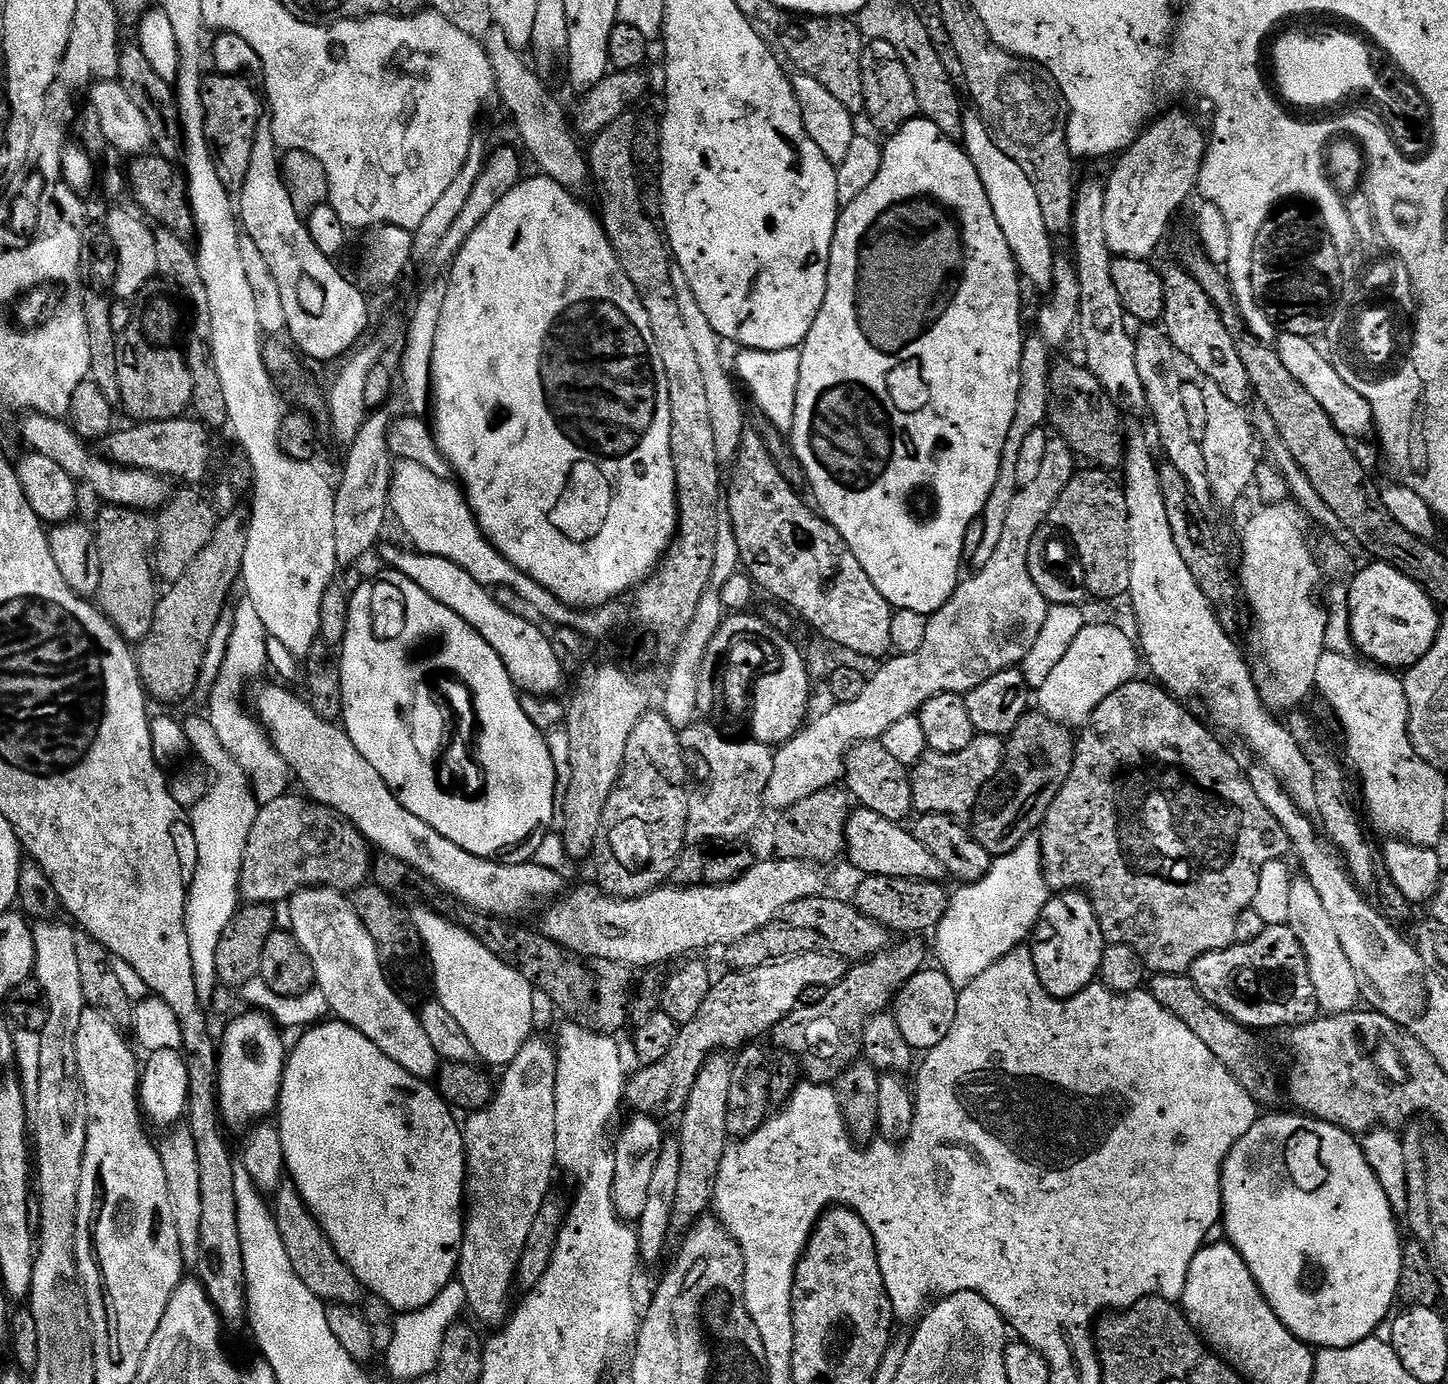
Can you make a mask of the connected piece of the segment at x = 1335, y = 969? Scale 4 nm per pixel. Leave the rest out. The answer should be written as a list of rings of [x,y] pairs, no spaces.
[[[1296,878],[1291,881],[1286,918],[1288,929],[1298,938],[1304,951],[1310,982],[1314,982],[1314,994],[1319,1011],[1324,1014],[1353,1011],[1362,1000],[1358,978],[1354,978],[1354,970],[1342,950],[1342,942],[1338,942],[1338,934],[1334,934],[1330,917],[1323,909],[1314,886],[1310,886],[1308,880]]]

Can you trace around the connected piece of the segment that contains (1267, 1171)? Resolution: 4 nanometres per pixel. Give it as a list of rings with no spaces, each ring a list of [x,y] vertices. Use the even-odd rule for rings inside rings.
[[[1291,1114],[1292,1116],[1264,1116],[1261,1115],[1238,1138],[1238,1142],[1230,1150],[1224,1160],[1224,1169],[1220,1171],[1220,1193],[1224,1210],[1222,1221],[1225,1226],[1227,1243],[1242,1254],[1250,1274],[1254,1274],[1254,1282],[1262,1290],[1266,1302],[1278,1314],[1278,1318],[1303,1344],[1322,1348],[1349,1348],[1358,1342],[1369,1339],[1372,1332],[1384,1319],[1389,1319],[1393,1311],[1392,1303],[1397,1303],[1399,1290],[1399,1271],[1402,1270],[1404,1249],[1400,1232],[1396,1229],[1397,1213],[1392,1211],[1386,1192],[1378,1182],[1374,1170],[1370,1170],[1370,1162],[1366,1162],[1364,1152],[1360,1148],[1360,1141],[1347,1128],[1339,1128],[1325,1120],[1317,1120],[1308,1114]]]

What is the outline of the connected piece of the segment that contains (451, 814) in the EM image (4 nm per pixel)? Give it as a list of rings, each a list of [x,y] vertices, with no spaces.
[[[393,570],[385,571],[385,576],[380,576],[377,580],[368,580],[355,593],[351,593],[348,601],[348,629],[346,630],[346,638],[342,645],[344,653],[338,656],[340,665],[340,681],[342,682],[342,702],[344,710],[342,713],[342,727],[348,733],[350,741],[354,742],[362,757],[366,758],[370,765],[374,766],[374,770],[378,770],[378,774],[382,774],[382,778],[386,782],[386,786],[398,798],[398,802],[406,810],[410,810],[410,814],[414,814],[414,818],[422,818],[422,822],[426,822],[426,826],[430,826],[434,830],[438,830],[438,834],[442,834],[442,838],[446,838],[450,842],[454,842],[454,846],[458,846],[462,850],[466,850],[470,854],[474,854],[483,860],[495,860],[497,862],[511,862],[513,864],[526,864],[533,859],[532,856],[536,852],[536,835],[539,832],[549,831],[552,828],[552,819],[554,818],[555,806],[558,803],[558,788],[556,792],[556,779],[558,773],[555,770],[554,760],[551,758],[550,746],[548,745],[548,737],[545,733],[540,732],[534,726],[534,722],[530,722],[530,718],[526,718],[526,714],[522,711],[520,705],[520,696],[518,689],[513,684],[510,674],[507,673],[506,666],[503,665],[502,658],[479,636],[474,629],[466,624],[454,612],[447,609],[442,602],[436,602],[434,598],[426,594],[421,586],[416,586],[408,577],[404,577],[402,573]]]

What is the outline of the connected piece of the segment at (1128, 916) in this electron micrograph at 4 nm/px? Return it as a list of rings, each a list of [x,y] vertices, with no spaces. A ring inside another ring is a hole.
[[[1135,678],[1114,690],[1094,710],[1086,727],[1080,732],[1081,736],[1079,733],[1070,778],[1066,778],[1066,786],[1062,786],[1058,798],[1054,798],[1038,832],[1040,857],[1044,863],[1044,880],[1053,893],[1075,890],[1087,896],[1094,906],[1098,926],[1108,944],[1130,946],[1130,950],[1134,950],[1143,960],[1149,973],[1184,974],[1191,969],[1194,961],[1202,958],[1202,954],[1232,947],[1235,922],[1243,911],[1252,908],[1258,894],[1258,878],[1262,866],[1266,866],[1266,862],[1271,860],[1284,860],[1289,855],[1290,845],[1286,830],[1282,830],[1270,810],[1266,810],[1266,806],[1258,802],[1258,794],[1254,794],[1252,781],[1242,771],[1242,765],[1234,759],[1231,751],[1220,745],[1219,738],[1215,736],[1217,733],[1207,723],[1204,725],[1202,721],[1195,720],[1180,705],[1183,703],[1163,687],[1154,682],[1143,684],[1141,680]]]

